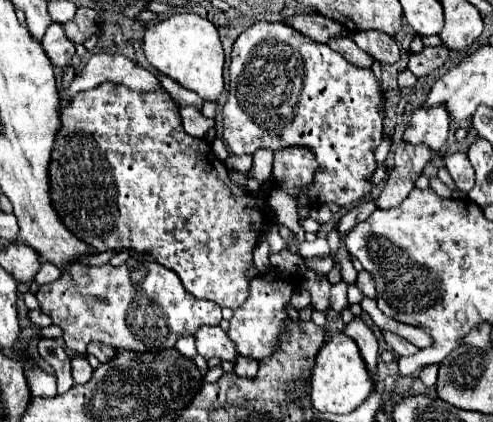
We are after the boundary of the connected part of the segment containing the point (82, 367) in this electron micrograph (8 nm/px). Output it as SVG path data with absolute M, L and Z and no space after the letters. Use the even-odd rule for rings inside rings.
M85 356L73 358L71 366L73 366L73 380L75 380L75 384L87 384L91 380L93 368L89 366L89 362L87 362Z

